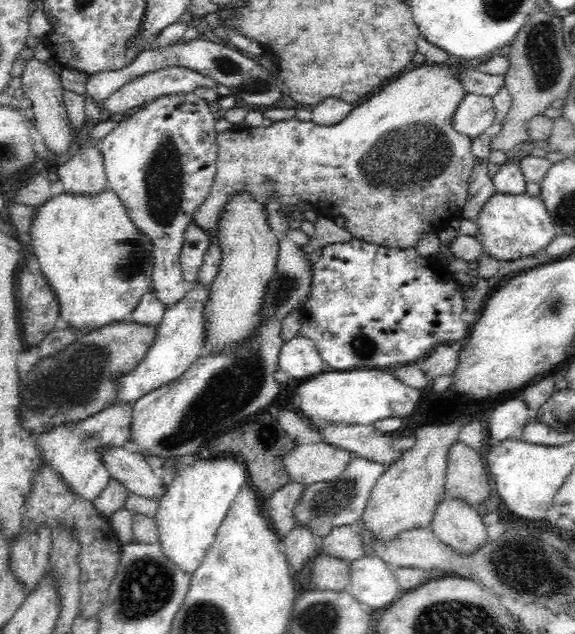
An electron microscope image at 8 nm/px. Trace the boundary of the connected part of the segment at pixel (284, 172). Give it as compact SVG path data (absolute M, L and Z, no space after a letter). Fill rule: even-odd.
M451 61L442 68L437 68L437 66L412 67L406 73L403 73L402 76L397 77L397 80L393 80L391 84L386 84L379 92L374 93L369 100L365 100L361 104L353 107L343 120L334 124L335 126L319 126L311 119L309 121L303 121L297 117L291 117L275 121L268 128L265 128L261 124L257 128L245 127L244 129L218 133L216 136L216 145L218 146L216 173L210 186L209 194L192 215L192 221L195 221L208 234L214 234L214 226L217 225L218 216L222 212L222 206L226 201L226 196L229 193L236 193L241 189L245 189L245 191L249 191L249 193L255 195L255 199L260 201L260 204L263 204L267 216L271 217L274 221L284 220L287 217L301 216L303 215L303 210L304 212L311 210L311 212L317 212L319 215L331 219L337 216L344 216L346 220L345 228L351 232L352 236L359 240L368 241L369 244L406 249L407 247L414 247L427 234L429 236L431 234L437 235L439 231L448 226L453 216L457 215L460 212L460 208L464 206L465 199L468 195L470 176L474 168L472 141L469 137L457 133L452 123L452 116L457 105L463 100L464 94L467 93L463 87L463 83L452 72L452 67L460 69L460 64ZM269 202L274 202L278 206L278 210L271 211Z

